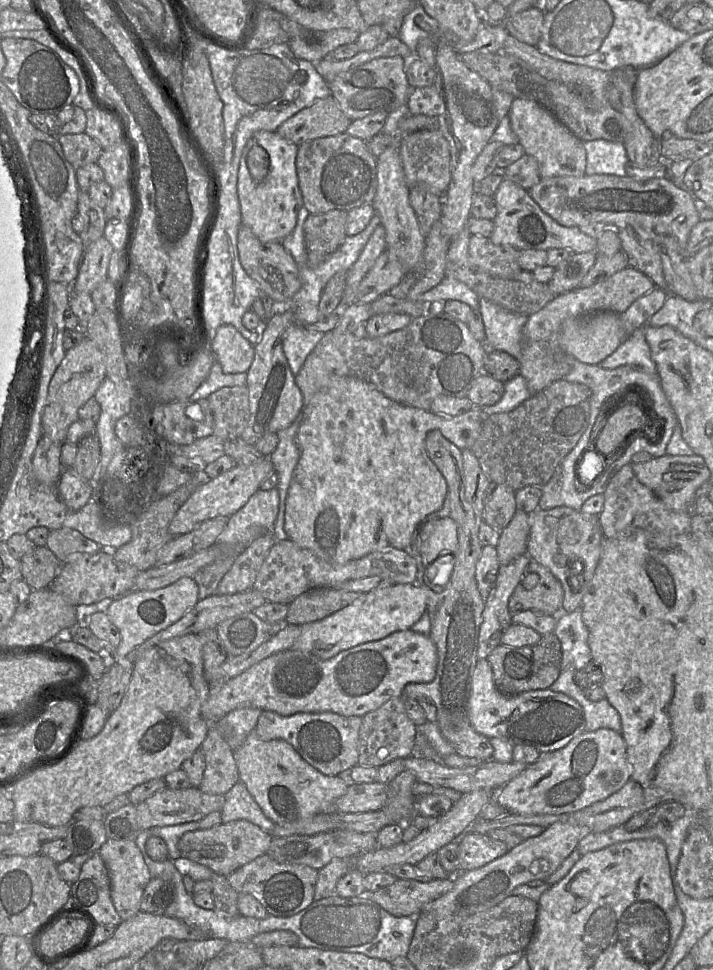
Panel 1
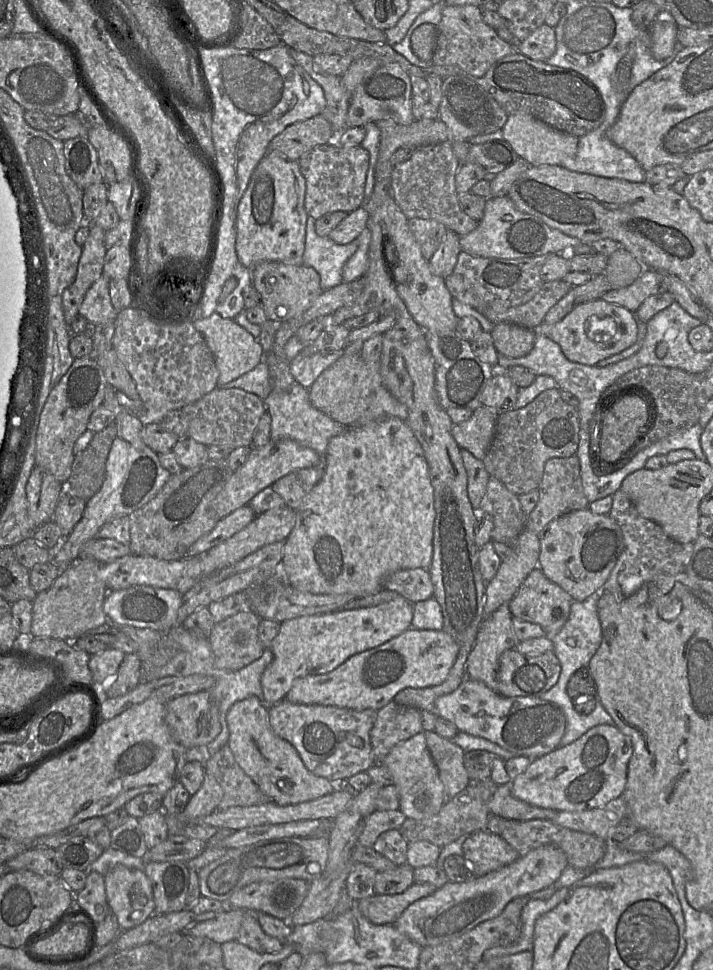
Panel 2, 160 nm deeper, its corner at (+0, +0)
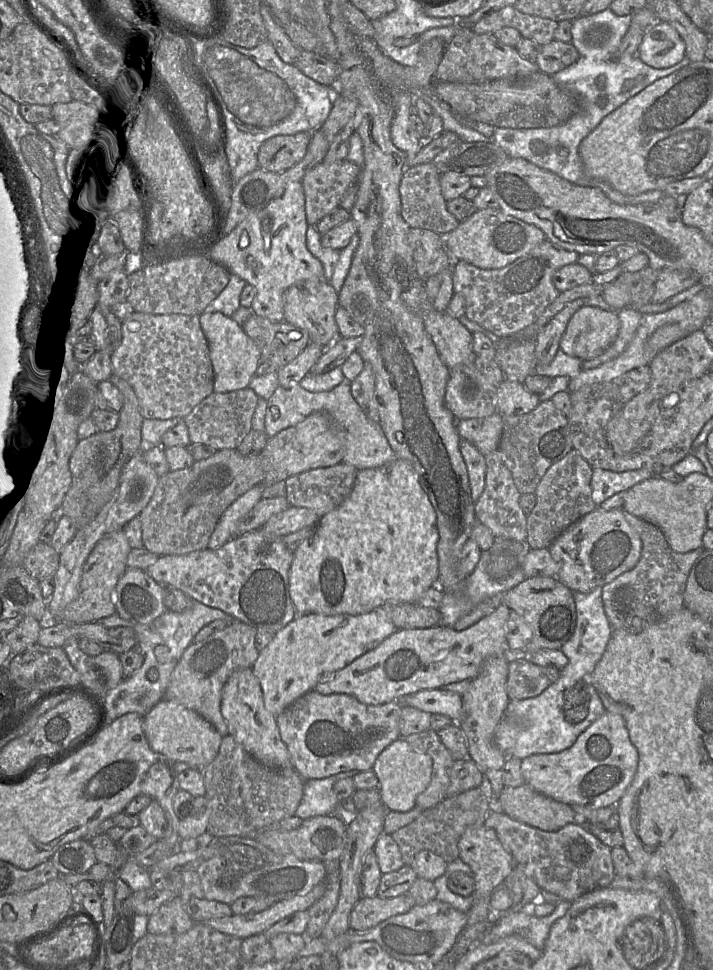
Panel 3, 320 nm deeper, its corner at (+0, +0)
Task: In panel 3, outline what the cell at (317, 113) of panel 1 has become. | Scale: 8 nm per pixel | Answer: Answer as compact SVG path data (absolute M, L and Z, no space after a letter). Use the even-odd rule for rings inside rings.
M312 132L277 135L266 140L258 151L259 167L281 173L298 164L306 155Z

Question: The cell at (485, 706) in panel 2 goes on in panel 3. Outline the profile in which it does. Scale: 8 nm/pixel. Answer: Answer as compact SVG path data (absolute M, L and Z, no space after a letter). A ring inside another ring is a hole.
M443 688L420 690L403 697L402 703L430 714L443 714L458 724L463 717L462 695Z

